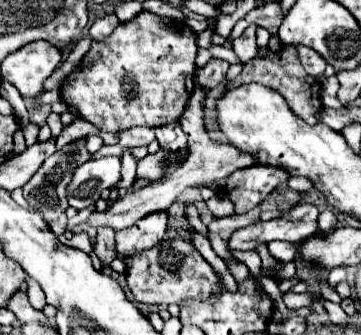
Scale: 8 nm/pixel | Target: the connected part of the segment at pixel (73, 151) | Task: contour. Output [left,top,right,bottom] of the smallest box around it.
[23,139,91,223]

